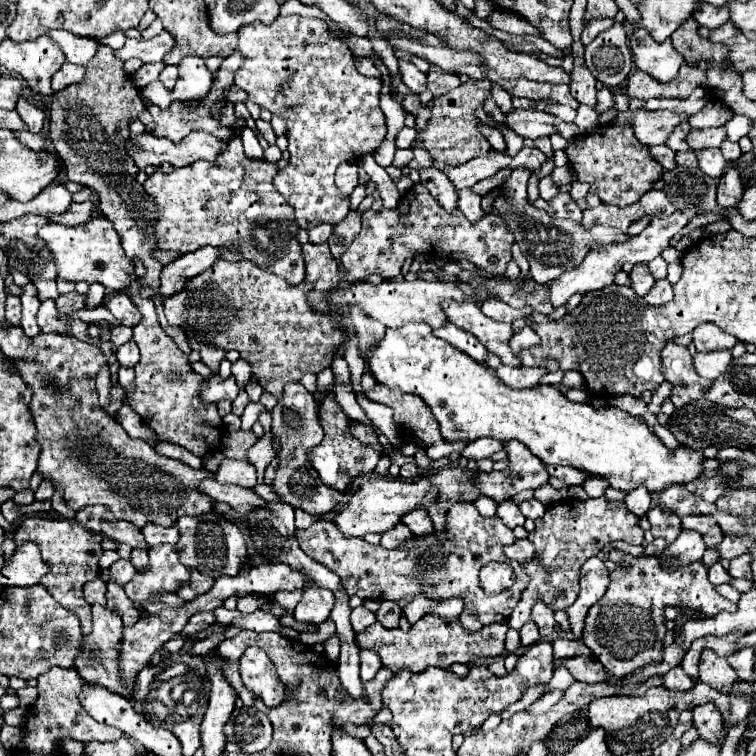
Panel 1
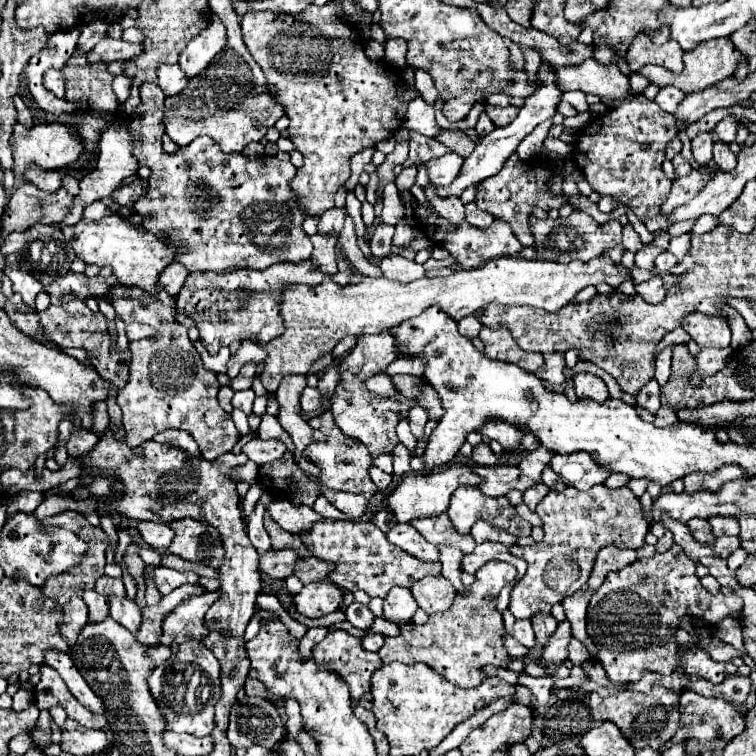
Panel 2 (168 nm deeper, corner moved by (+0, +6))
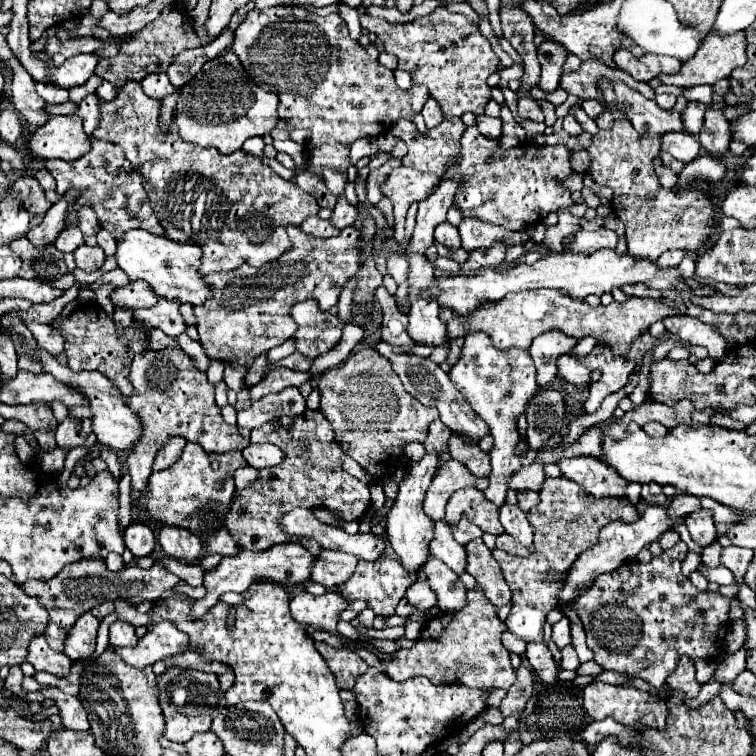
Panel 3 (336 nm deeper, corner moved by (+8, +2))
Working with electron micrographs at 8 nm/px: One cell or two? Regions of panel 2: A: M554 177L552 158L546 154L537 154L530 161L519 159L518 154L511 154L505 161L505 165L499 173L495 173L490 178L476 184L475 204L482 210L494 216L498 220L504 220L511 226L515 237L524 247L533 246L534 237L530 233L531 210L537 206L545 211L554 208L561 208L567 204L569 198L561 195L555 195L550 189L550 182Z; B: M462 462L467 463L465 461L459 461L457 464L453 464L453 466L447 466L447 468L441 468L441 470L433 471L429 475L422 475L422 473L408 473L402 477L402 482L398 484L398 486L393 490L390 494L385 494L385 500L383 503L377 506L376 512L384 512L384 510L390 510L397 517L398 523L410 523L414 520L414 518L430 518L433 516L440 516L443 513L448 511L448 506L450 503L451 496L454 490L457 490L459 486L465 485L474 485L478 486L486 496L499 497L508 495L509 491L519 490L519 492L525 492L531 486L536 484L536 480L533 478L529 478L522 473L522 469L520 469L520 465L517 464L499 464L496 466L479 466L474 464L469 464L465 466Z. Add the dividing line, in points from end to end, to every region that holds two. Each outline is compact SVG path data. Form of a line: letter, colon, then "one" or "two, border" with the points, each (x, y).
A: one
B: two, border (471, 464), (471, 468), (482, 480), (478, 485)

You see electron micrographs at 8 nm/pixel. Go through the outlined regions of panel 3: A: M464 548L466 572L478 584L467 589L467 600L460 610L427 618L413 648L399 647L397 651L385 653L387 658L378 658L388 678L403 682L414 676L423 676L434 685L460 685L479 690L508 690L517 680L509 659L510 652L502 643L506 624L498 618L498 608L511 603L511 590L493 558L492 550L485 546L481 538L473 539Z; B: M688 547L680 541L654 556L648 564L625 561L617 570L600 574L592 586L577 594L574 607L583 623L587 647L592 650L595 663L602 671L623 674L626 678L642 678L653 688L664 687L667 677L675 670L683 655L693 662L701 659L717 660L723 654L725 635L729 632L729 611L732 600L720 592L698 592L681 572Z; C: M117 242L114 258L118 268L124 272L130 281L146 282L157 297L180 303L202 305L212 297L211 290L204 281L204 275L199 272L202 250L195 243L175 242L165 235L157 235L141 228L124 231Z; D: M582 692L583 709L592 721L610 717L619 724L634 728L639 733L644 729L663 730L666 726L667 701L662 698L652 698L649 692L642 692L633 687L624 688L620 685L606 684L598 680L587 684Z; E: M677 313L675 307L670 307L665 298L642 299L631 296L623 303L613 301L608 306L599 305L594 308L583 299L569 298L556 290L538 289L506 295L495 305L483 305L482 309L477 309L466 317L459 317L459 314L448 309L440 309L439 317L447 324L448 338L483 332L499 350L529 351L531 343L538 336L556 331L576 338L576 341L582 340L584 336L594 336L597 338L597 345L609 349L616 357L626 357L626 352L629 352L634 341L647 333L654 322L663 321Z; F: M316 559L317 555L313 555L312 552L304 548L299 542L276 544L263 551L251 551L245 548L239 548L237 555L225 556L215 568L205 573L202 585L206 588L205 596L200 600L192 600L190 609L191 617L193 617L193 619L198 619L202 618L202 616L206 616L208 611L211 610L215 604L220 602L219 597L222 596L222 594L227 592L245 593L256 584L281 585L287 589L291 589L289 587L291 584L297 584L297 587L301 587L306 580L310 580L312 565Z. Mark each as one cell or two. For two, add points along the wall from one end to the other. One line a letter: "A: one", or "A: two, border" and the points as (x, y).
A: two, border (479, 582), (486, 597), (497, 608)
B: one
C: one
D: one
E: one
F: one

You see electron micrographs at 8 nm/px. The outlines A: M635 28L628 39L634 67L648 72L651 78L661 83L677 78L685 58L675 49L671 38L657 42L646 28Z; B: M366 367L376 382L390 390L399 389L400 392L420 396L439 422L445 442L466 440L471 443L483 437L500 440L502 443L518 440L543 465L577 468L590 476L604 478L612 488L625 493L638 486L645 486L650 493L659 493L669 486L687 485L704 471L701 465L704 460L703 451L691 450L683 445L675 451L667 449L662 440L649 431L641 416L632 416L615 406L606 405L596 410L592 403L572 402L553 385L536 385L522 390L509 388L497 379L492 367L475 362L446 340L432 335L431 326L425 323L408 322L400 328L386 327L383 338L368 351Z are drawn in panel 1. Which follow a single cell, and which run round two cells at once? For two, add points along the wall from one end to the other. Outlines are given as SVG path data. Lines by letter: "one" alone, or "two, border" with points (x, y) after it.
A: one
B: one

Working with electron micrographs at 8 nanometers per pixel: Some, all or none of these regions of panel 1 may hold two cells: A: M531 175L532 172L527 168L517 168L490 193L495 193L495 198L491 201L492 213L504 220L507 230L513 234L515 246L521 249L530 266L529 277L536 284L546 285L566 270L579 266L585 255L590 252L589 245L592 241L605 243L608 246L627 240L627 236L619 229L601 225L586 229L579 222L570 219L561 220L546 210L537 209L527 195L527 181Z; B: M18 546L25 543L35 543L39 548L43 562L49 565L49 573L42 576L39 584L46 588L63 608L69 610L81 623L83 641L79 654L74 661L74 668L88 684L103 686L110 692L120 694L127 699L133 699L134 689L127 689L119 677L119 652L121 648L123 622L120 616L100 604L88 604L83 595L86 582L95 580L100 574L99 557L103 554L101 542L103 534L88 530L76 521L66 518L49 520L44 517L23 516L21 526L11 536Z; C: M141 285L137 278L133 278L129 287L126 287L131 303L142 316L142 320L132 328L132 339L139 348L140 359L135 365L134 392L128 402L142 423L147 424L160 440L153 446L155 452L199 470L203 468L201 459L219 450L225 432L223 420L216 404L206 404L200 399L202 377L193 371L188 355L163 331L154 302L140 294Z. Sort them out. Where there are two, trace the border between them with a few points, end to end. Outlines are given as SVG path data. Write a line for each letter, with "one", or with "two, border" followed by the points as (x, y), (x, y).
A: one
B: two, border (92, 605), (91, 628), (84, 635)
C: two, border (160, 441), (166, 440), (179, 443), (201, 458)

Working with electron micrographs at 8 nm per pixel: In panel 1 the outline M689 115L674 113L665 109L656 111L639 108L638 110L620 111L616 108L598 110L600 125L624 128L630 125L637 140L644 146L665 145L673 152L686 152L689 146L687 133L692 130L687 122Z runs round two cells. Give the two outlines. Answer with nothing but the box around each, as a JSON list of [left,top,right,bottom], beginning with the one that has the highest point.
[[598,108,689,147],[664,121,692,153]]

